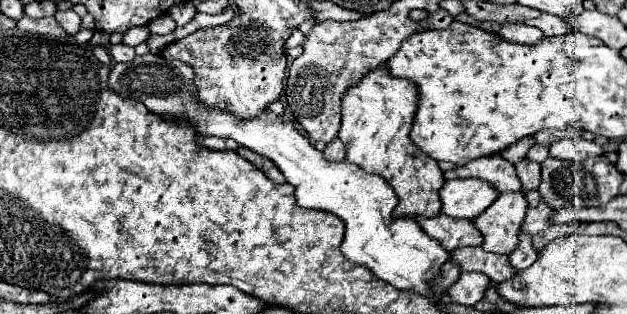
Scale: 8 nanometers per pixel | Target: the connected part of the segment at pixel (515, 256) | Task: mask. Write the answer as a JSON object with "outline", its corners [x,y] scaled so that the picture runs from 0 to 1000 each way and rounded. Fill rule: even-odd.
{"outline":[[[828,742],[828,780],[821,787],[821,799],[812,812],[812,831],[821,857],[841,857],[853,838],[856,825],[856,799],[850,793],[850,761],[841,742]]]}

